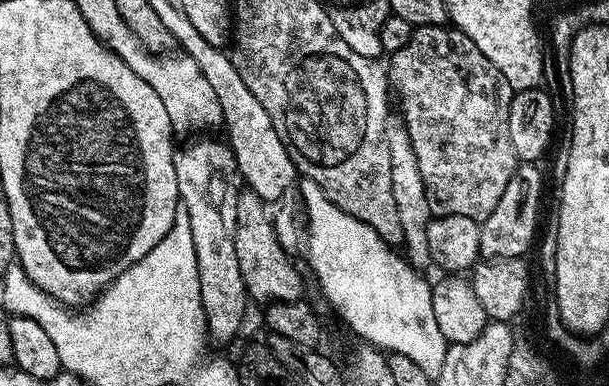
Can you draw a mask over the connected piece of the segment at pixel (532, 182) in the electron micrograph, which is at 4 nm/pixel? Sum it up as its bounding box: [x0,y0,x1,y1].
[479,162,541,260]

